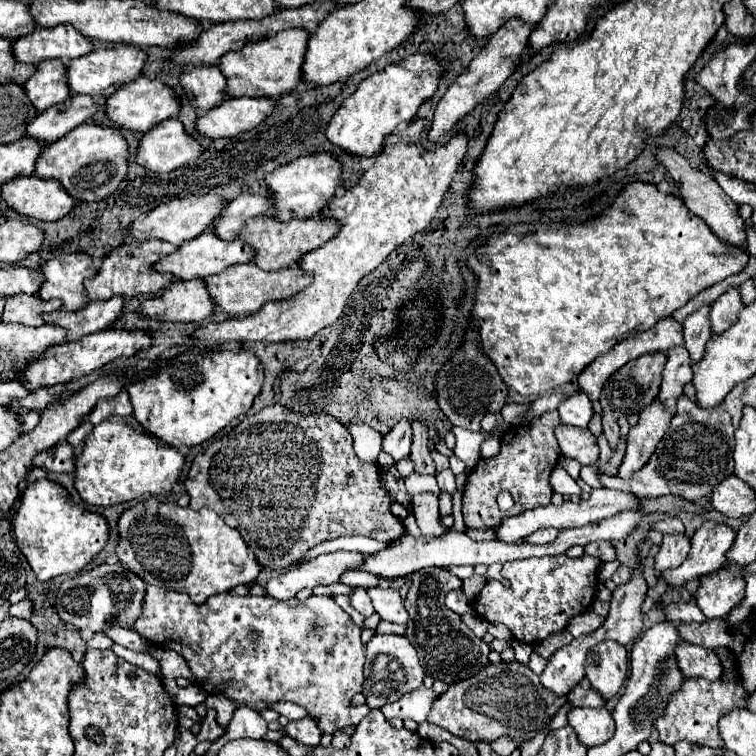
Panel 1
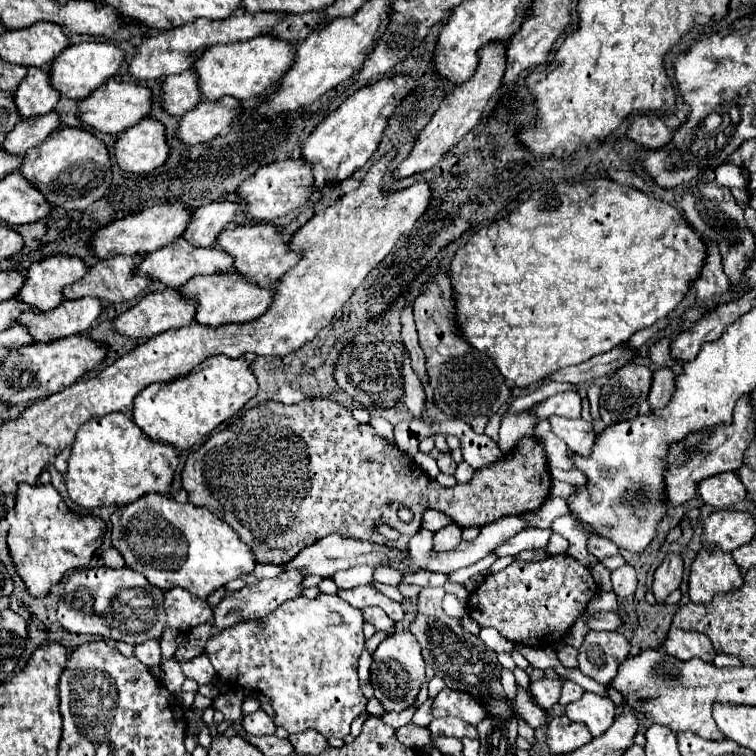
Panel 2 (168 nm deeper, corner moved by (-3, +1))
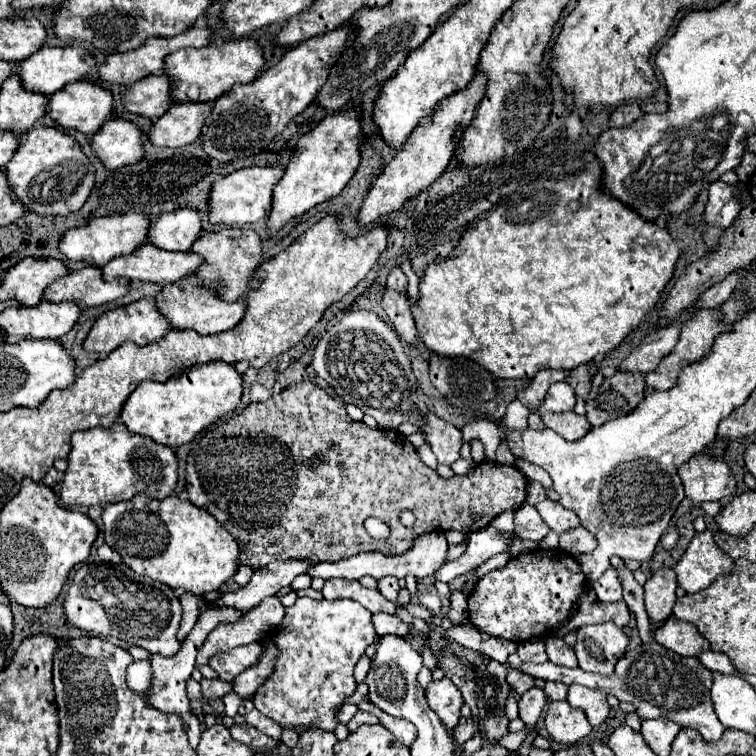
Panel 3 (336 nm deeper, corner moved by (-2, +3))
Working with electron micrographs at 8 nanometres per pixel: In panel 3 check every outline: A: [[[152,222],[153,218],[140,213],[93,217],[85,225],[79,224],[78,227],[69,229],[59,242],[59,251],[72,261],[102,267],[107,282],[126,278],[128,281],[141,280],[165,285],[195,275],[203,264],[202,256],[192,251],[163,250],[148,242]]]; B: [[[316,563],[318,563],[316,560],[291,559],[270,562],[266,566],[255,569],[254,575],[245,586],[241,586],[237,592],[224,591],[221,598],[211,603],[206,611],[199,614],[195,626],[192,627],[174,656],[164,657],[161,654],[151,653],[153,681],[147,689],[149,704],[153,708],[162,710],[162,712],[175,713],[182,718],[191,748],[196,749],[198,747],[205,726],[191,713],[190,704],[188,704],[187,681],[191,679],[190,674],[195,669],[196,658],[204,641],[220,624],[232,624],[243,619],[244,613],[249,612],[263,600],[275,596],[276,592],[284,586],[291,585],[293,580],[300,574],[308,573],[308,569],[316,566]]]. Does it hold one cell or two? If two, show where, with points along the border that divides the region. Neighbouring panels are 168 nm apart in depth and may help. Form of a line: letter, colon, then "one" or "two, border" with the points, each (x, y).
A: two, border (147, 242), (130, 253), (113, 257), (102, 267)
B: two, border (213, 603), (236, 607), (244, 612)

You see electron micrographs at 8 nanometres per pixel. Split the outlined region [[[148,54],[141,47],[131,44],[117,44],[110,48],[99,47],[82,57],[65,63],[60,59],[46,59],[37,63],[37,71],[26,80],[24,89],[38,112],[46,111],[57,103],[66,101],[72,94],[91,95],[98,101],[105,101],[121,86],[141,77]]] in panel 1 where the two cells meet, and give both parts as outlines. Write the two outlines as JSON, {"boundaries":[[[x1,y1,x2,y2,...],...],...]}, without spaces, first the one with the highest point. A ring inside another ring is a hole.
{"boundaries":[[[117,44,110,48,99,47,82,57,67,62,67,84,72,94,91,95,98,101,105,101,121,86,141,77,148,54,141,47,131,44]],[[46,59,37,63,37,71,23,87,38,112,62,103,72,95,67,84,67,64,60,59]]]}

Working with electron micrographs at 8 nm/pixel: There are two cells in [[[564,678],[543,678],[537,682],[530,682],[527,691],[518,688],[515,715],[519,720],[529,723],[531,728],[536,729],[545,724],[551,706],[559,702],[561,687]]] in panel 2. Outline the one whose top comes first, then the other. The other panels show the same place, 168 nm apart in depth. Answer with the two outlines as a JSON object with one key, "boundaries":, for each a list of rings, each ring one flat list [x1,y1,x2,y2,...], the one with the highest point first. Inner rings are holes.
{"boundaries":[[[543,678,537,682,530,682,528,692,532,695,533,702,538,704,542,710,551,710,551,706,559,702,561,687,564,678,555,679]],[[518,688,515,715,519,720,529,723,531,728,536,729,545,724,548,714,538,704,533,702,530,692]]]}

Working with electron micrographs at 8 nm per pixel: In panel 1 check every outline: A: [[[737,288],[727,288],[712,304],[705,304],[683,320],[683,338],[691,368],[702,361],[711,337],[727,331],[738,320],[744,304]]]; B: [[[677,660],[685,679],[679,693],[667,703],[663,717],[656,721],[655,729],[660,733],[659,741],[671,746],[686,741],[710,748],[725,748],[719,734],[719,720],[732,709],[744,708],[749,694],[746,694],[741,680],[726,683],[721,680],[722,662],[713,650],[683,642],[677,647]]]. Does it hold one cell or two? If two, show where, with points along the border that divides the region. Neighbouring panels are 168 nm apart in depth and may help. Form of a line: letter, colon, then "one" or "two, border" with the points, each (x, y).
A: two, border (711, 304), (708, 320), (712, 336)
B: two, border (685, 678), (700, 677), (713, 681), (720, 680)

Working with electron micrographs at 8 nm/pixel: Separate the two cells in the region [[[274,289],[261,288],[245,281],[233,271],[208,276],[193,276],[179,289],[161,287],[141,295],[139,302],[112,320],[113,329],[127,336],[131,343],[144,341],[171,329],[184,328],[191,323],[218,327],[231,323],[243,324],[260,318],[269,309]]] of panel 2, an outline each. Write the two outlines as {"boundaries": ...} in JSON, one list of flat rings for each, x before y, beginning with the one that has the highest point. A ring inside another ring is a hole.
{"boundaries":[[[233,271,208,276,193,276,184,286,177,289,182,299,193,301,196,305,194,323,203,326,218,327,231,323,243,324,260,318,269,309,273,300,274,289,261,288,252,282,245,281]],[[161,287,158,291,141,295,137,304,112,320,112,325,115,332,127,336,131,343,135,343,152,338,152,336,161,334,161,332,189,326,191,323,194,323,195,307,196,305,193,301,182,299,177,289]]]}

